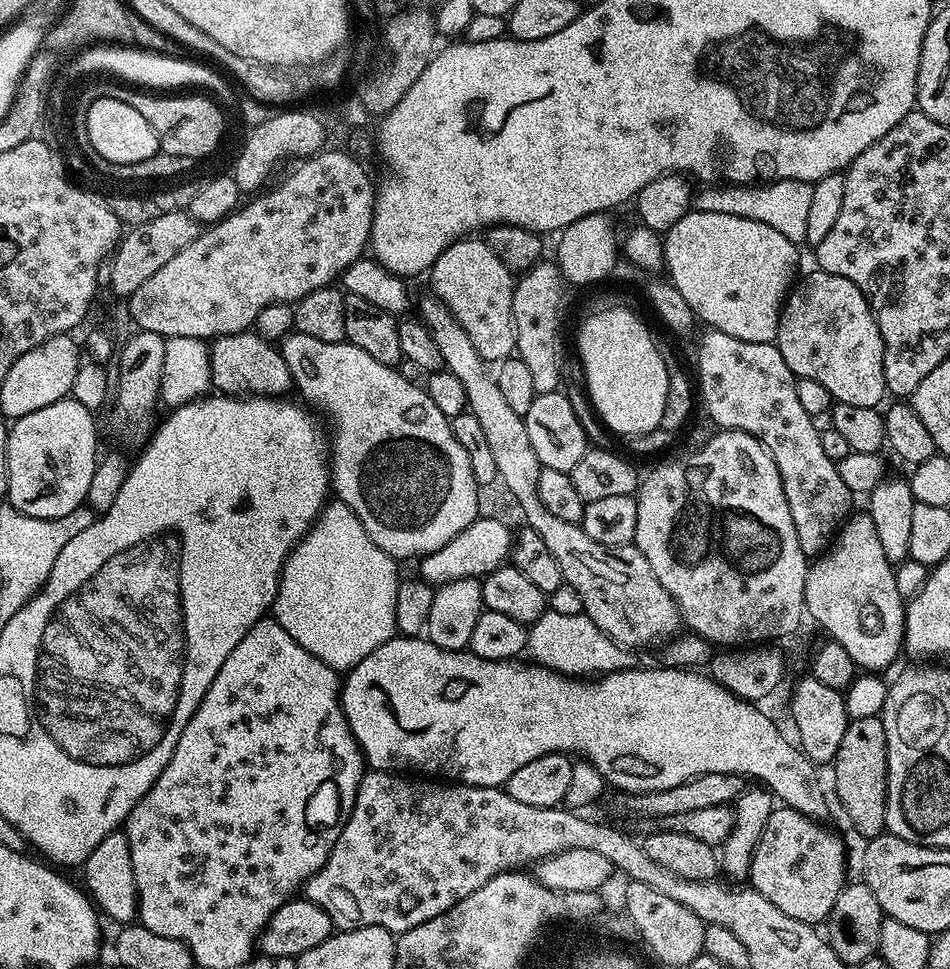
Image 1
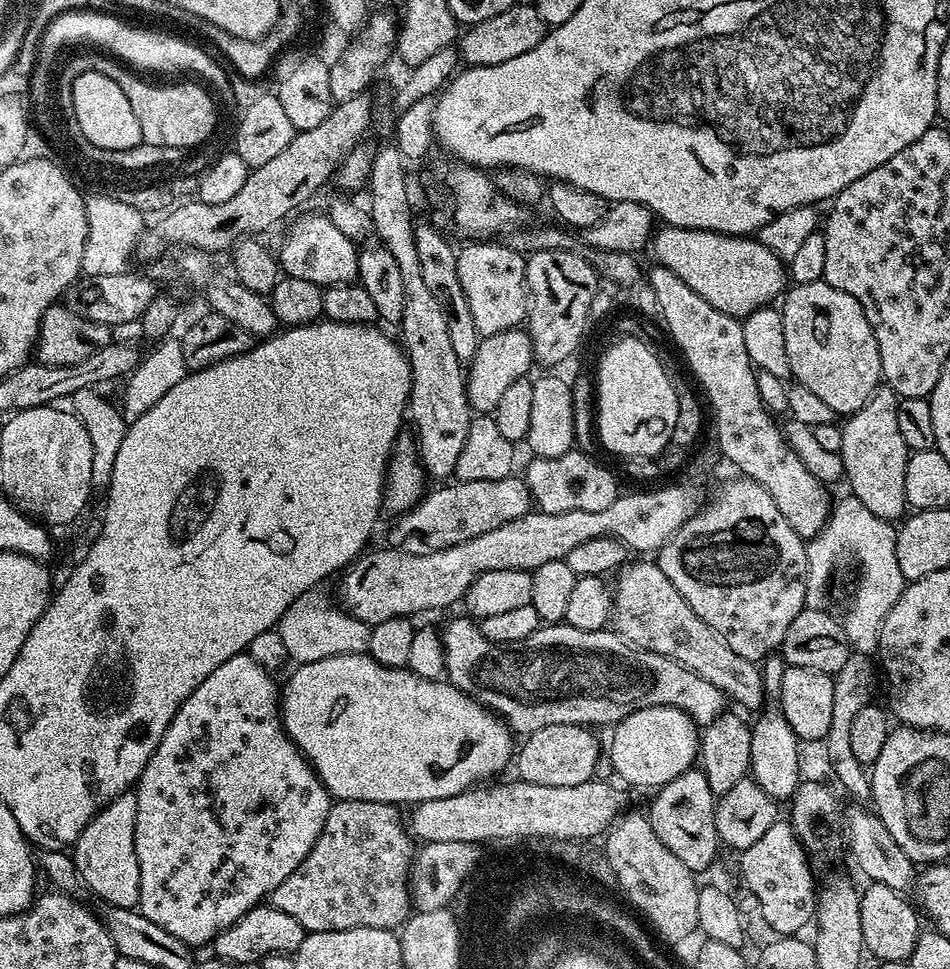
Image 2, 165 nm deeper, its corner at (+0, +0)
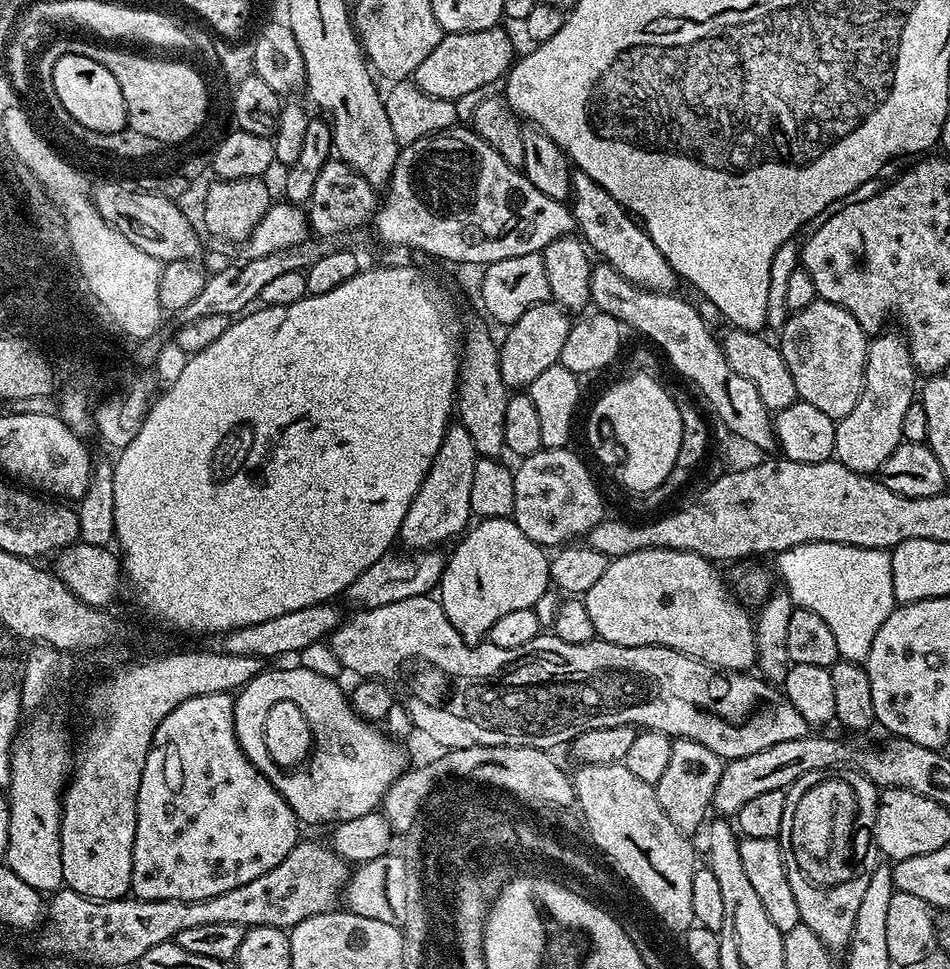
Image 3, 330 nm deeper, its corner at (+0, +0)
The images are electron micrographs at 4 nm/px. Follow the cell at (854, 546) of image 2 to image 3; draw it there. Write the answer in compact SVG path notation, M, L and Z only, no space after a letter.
M806 542L779 553L775 560L793 605L814 610L814 614L830 626L840 659L849 660L851 664L867 660L878 626L882 626L897 607L891 551L842 542Z

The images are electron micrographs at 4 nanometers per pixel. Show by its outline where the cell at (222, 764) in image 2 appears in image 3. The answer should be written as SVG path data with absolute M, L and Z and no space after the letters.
M229 693L202 694L182 702L158 726L152 739L150 754L146 754L146 770L142 770L142 782L138 786L138 806L136 807L136 837L134 838L134 854L132 855L132 890L131 895L137 900L181 900L182 902L198 902L206 898L214 898L218 894L226 894L226 890L234 890L234 886L246 886L246 882L254 882L254 878L262 878L301 839L301 825L298 823L294 810L280 792L276 791L269 777L261 774L246 758L240 749L240 743L234 730L234 700Z

